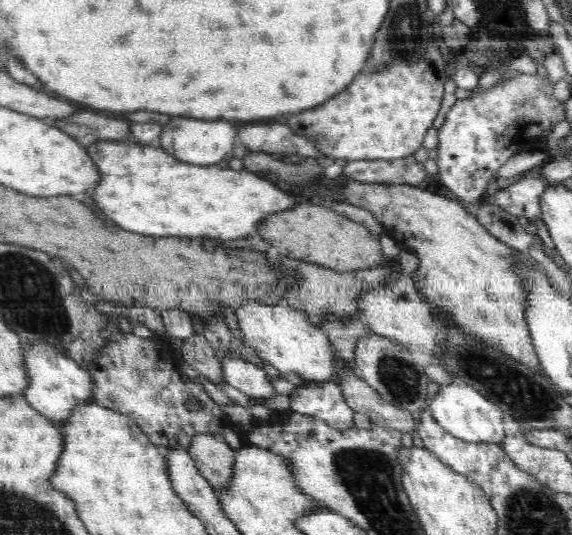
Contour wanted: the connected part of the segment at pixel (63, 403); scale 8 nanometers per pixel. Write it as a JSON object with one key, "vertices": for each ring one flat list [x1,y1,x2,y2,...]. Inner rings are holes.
{"vertices":[[45,343,30,345,22,349,22,356,31,383,21,395,38,413,53,421,64,421,72,415,72,409,76,409,82,403,93,401,92,388,95,384,88,369,80,367,76,360,60,353,53,345]]}

